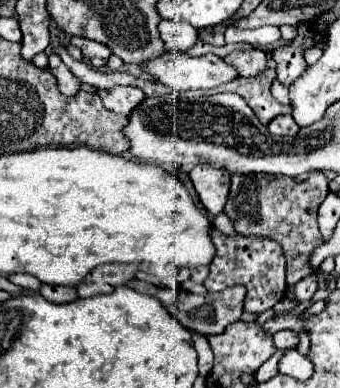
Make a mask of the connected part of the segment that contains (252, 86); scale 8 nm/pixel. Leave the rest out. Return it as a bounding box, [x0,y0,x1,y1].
[221,69,293,125]

